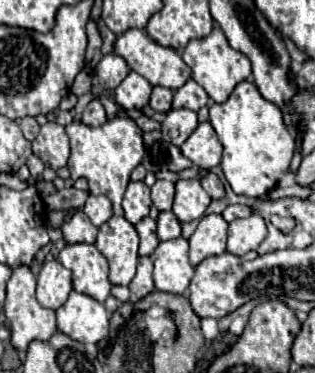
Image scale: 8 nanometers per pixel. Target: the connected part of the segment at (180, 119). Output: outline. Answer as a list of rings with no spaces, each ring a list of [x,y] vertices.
[[[176,108],[170,110],[162,122],[162,134],[164,140],[182,146],[186,142],[186,138],[196,130],[198,126],[198,118],[196,112],[188,110],[188,108]]]

